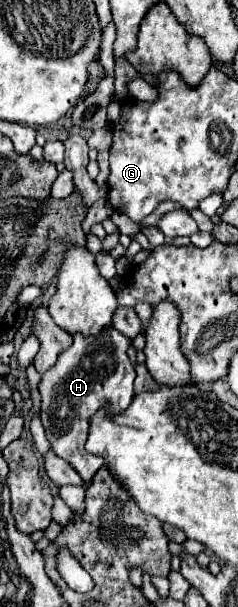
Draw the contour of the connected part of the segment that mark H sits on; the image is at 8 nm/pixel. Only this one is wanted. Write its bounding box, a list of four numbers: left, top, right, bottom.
[39,327,135,485]

